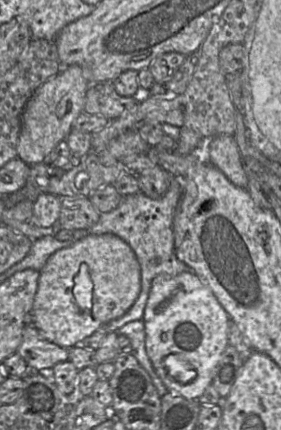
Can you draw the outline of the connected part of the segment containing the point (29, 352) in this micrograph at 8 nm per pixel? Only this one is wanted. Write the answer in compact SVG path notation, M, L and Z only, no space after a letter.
M25 325L23 339L16 353L40 374L47 374L57 363L69 359L69 349L43 338L34 325Z

